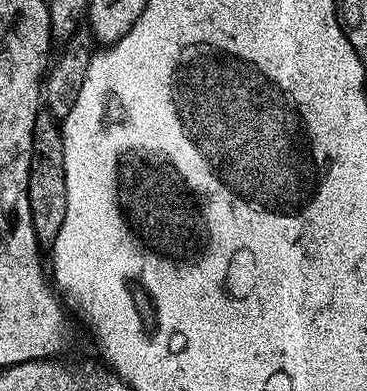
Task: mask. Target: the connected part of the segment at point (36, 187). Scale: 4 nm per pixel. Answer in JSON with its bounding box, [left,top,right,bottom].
[28,112,68,244]

